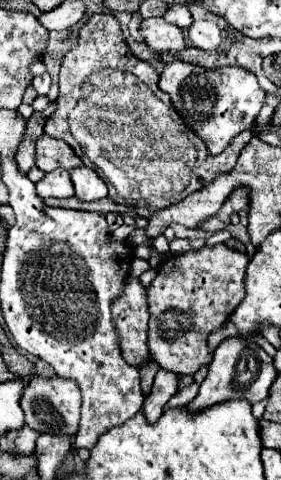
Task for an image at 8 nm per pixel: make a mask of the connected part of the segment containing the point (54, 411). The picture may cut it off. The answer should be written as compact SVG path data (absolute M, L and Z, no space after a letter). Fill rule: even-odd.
M32 378L22 392L20 406L26 416L26 424L40 434L64 434L74 436L80 420L80 388L66 378Z

